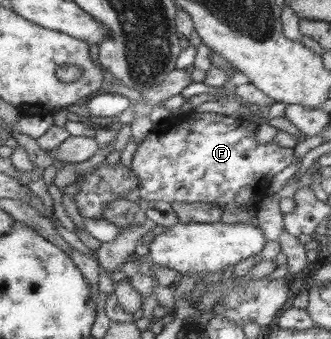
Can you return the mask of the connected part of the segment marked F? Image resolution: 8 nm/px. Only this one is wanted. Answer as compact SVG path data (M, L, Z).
M208 107L204 112L192 111L182 122L170 125L163 122L149 132L140 142L133 155L131 170L139 176L137 187L145 202L204 202L218 206L222 212L236 213L243 209L257 210L259 203L267 196L272 178L294 161L294 149L272 143L260 144L256 141L259 124L249 118L239 119L223 115Z

